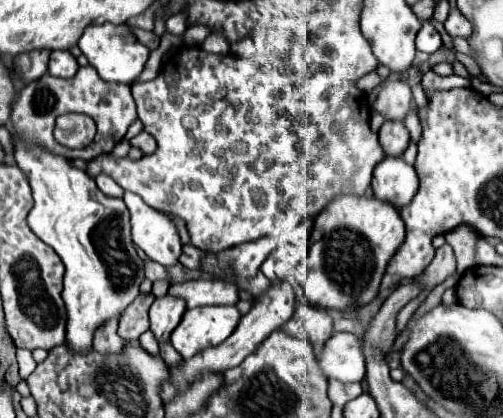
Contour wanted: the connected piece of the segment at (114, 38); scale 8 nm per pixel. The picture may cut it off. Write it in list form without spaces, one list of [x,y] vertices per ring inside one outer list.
[[[107,22],[101,26],[89,26],[79,40],[79,48],[87,56],[89,64],[97,70],[97,74],[105,82],[133,84],[141,76],[141,72],[149,60],[149,50],[131,34],[127,24],[113,26]]]

